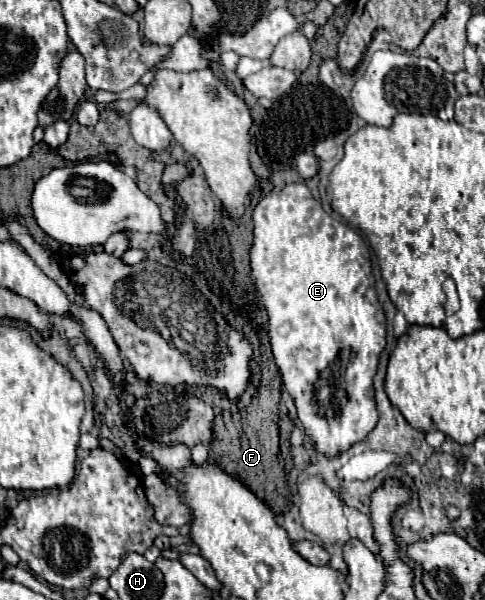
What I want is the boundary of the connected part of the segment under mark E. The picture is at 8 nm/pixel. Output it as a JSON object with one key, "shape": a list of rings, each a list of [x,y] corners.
{"shape":[[[290,183],[262,197],[254,207],[252,221],[254,245],[250,249],[250,265],[270,319],[268,335],[276,367],[314,449],[326,457],[338,457],[354,443],[364,441],[378,421],[376,401],[368,391],[374,383],[380,353],[386,347],[386,317],[376,289],[372,289],[370,251],[364,239],[346,223],[332,219],[302,183]]]}

